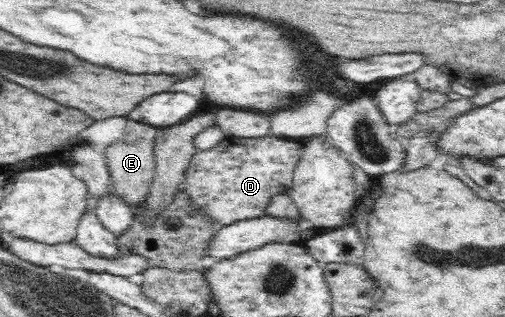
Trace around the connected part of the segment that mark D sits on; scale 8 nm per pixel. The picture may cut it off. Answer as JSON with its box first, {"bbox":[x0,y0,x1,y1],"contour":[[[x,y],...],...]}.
{"bbox":[180,137,304,227],"contour":[[[261,137],[261,138],[227,138],[209,150],[197,150],[183,170],[180,190],[189,196],[197,211],[205,217],[218,222],[223,227],[235,224],[240,220],[257,218],[267,215],[268,207],[273,198],[281,194],[288,194],[293,180],[294,170],[301,160],[304,147],[289,138]]]}

